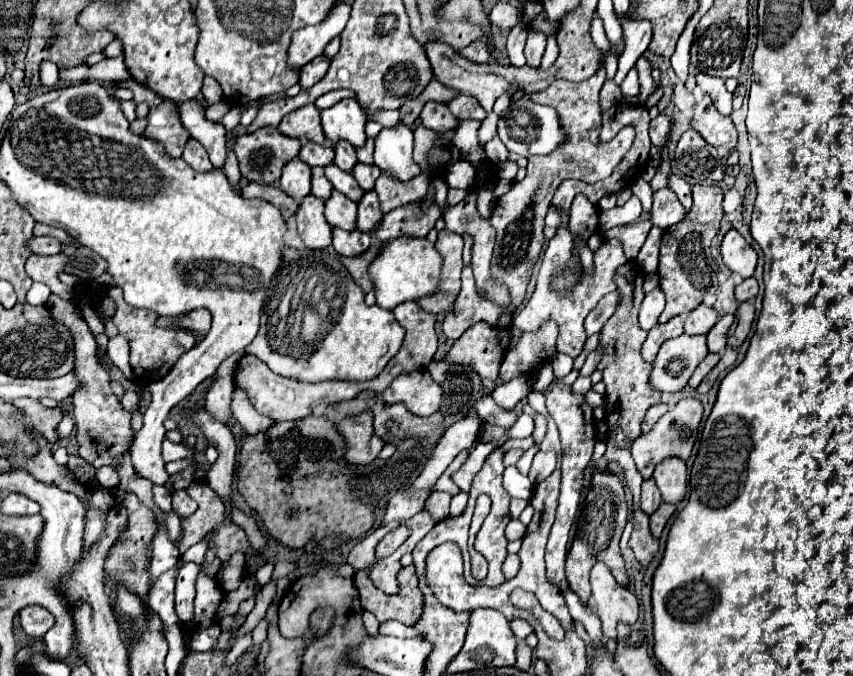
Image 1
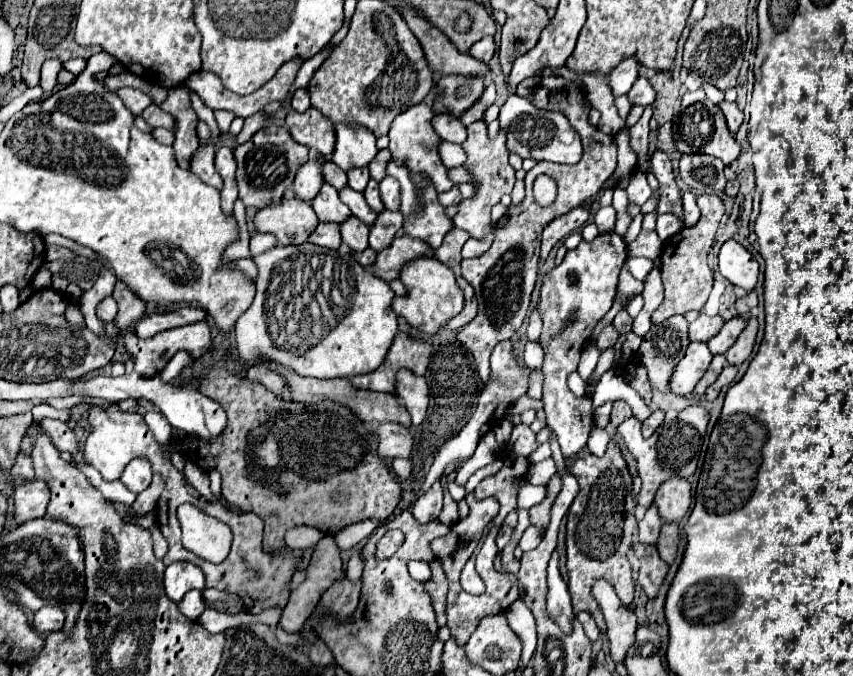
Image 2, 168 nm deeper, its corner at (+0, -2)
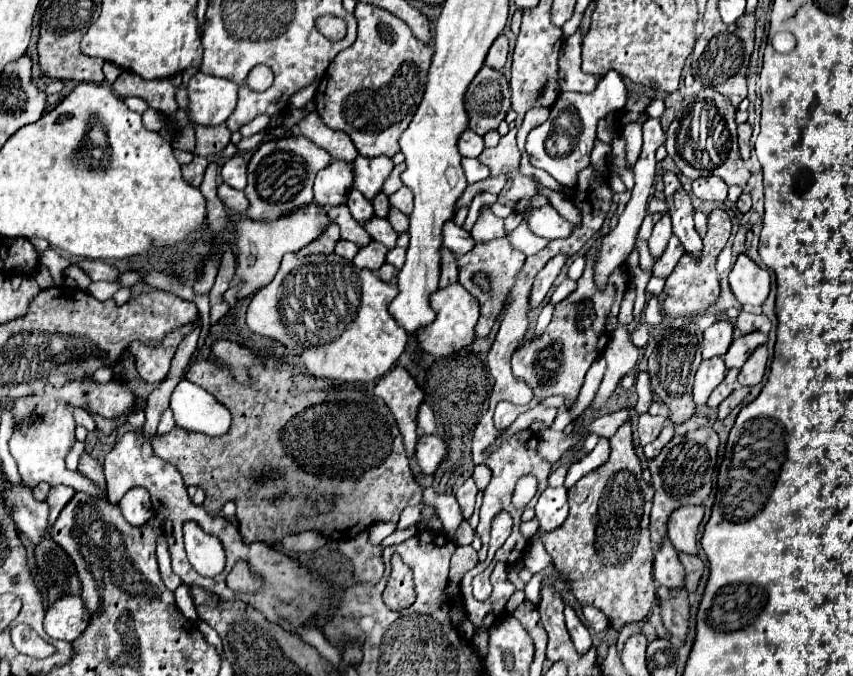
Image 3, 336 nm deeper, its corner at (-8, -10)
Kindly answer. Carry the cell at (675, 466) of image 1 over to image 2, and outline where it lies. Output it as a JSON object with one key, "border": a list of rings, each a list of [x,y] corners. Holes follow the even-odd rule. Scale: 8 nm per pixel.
{"border":[[[670,479],[660,487],[654,503],[664,523],[680,523],[692,503],[690,483],[686,479]]]}

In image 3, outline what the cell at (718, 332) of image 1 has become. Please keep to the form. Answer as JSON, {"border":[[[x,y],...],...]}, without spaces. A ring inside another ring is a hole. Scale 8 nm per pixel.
{"border":[[[752,331],[752,335],[744,335],[744,337],[738,337],[732,341],[732,345],[728,347],[726,355],[724,355],[724,363],[728,369],[736,367],[740,369],[748,355],[758,347],[758,345],[764,345],[768,341],[768,337],[762,333],[762,331]]]}

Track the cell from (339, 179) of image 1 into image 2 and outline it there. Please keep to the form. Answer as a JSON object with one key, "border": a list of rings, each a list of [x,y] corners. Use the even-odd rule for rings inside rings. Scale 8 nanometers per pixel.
{"border":[[[344,187],[344,191],[340,191],[340,199],[342,203],[346,203],[352,211],[352,215],[356,215],[362,223],[366,225],[374,225],[376,221],[376,211],[372,211],[364,199],[364,195],[360,195],[358,191],[352,191],[350,187]]]}

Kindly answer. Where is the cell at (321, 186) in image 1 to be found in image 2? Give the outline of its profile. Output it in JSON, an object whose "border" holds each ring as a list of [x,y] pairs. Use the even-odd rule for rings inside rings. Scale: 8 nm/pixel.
{"border":[[[324,183],[320,195],[312,201],[312,207],[322,223],[344,223],[352,215],[350,209],[340,201],[338,191],[328,183]]]}

